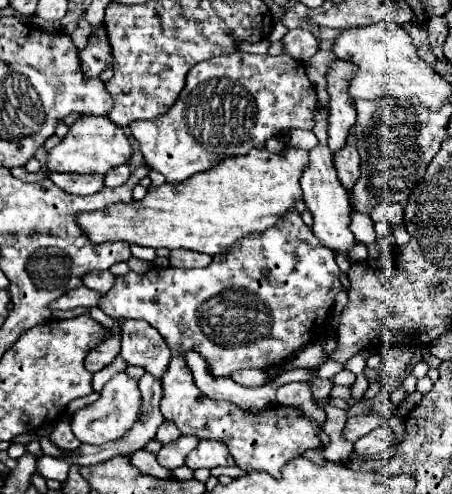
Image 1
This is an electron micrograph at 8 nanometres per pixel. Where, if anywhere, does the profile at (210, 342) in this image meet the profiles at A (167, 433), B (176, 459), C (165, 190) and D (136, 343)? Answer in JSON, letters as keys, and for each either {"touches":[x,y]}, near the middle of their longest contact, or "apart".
{"A":"apart","B":"apart","C":{"touches":[255,235]},"D":{"touches":[153,328]}}

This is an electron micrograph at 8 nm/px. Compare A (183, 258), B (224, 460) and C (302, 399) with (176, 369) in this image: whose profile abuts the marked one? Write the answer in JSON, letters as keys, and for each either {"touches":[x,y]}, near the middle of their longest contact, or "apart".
{"A":"apart","B":{"touches":[225,446]},"C":{"touches":[301,409]}}

